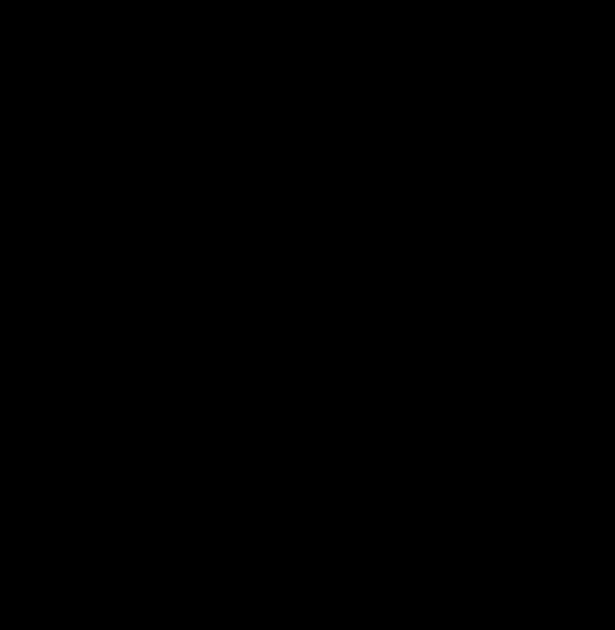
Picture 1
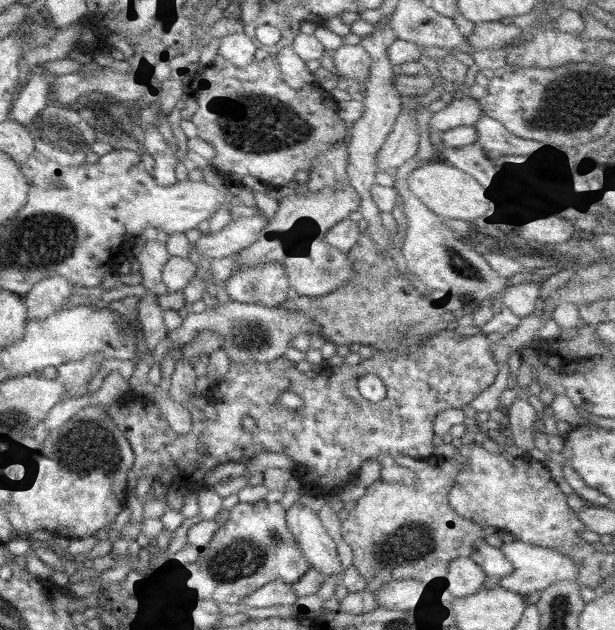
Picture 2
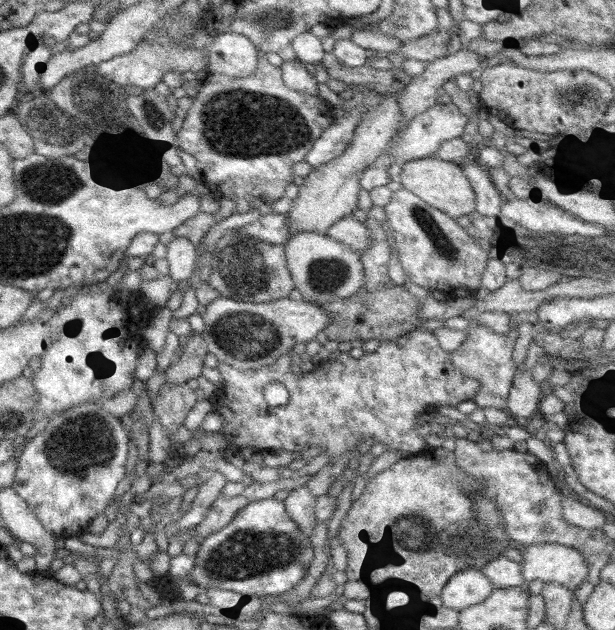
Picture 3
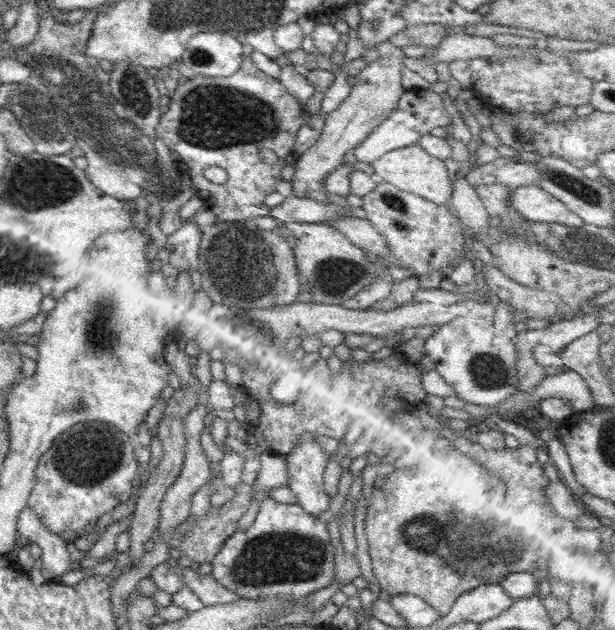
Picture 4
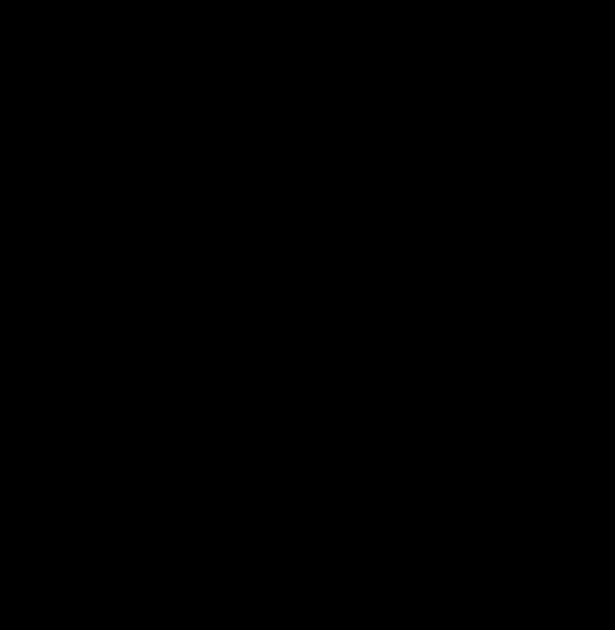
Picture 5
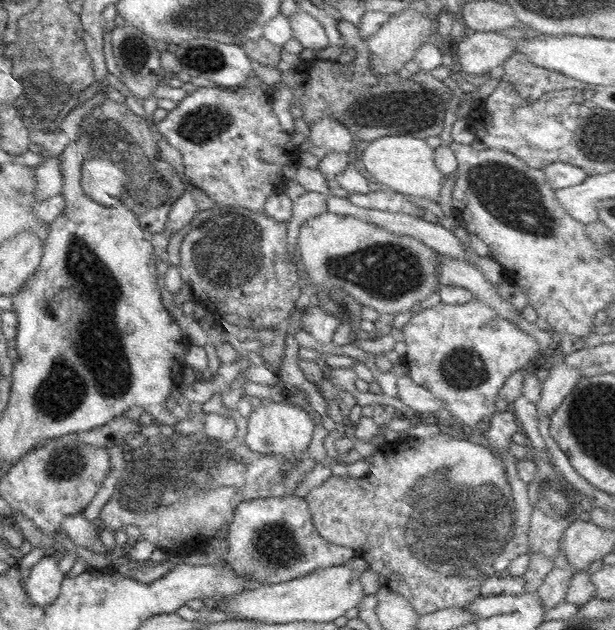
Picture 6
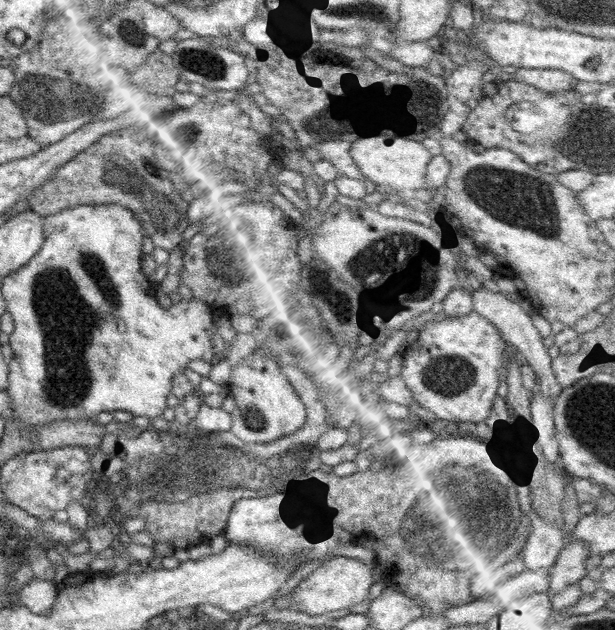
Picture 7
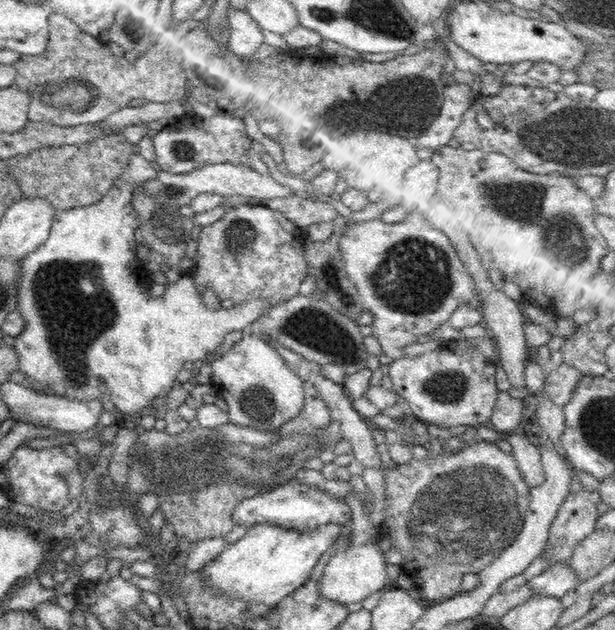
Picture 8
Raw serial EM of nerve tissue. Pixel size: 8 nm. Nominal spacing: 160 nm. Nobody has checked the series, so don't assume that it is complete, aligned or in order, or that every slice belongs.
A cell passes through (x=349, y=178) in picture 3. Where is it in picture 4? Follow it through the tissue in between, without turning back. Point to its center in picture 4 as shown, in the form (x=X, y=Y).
(x=379, y=88)

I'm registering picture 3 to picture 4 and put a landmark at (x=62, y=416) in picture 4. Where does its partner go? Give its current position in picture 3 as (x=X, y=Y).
(x=47, y=408)

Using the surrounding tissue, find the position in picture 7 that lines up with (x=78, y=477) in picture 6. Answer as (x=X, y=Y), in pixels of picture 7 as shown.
(x=76, y=476)

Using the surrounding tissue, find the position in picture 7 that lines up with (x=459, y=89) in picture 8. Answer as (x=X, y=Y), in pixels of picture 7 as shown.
(x=461, y=88)

